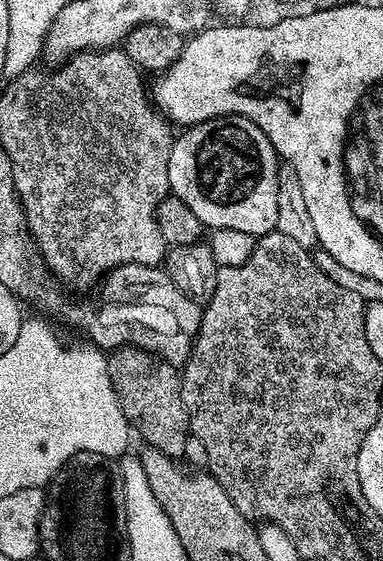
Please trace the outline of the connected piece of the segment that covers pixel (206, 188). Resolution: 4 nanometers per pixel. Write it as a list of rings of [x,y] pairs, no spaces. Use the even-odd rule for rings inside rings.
[[[227,114],[221,118],[211,118],[189,126],[175,135],[170,152],[168,169],[168,189],[206,228],[235,228],[237,232],[254,235],[268,234],[276,229],[278,220],[278,172],[282,165],[274,144],[250,120],[237,114]]]

